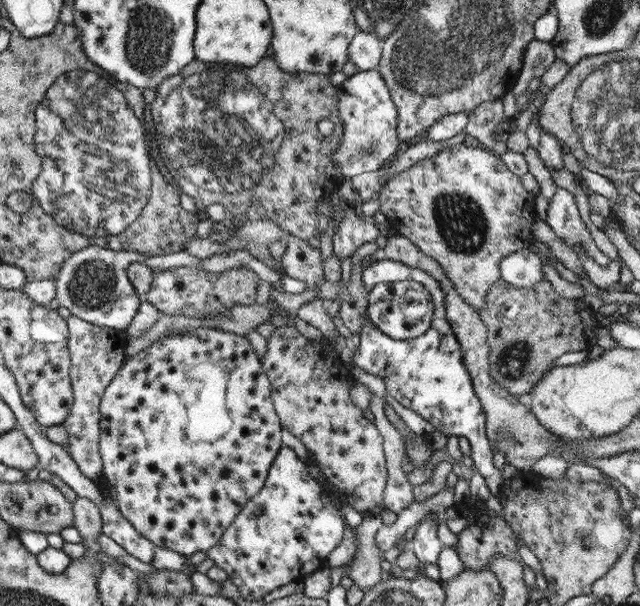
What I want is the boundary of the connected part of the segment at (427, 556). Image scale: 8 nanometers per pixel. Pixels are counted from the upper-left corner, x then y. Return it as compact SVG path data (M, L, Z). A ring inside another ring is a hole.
M426 517L418 523L411 545L421 566L437 563L444 545L437 538L437 522L434 518Z

